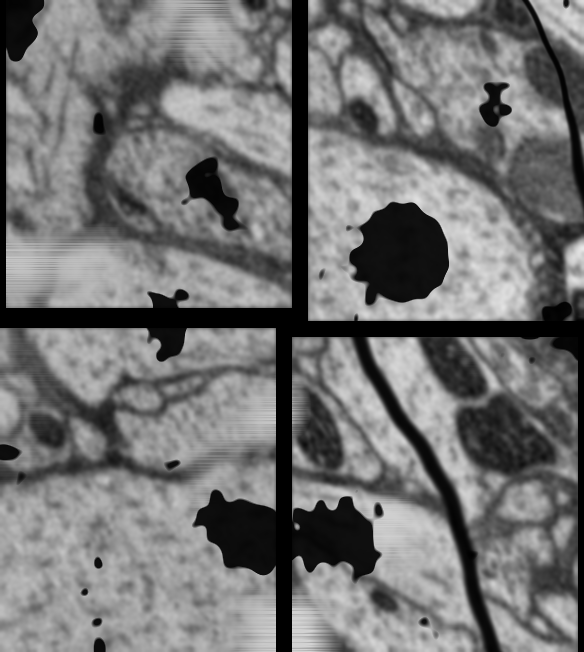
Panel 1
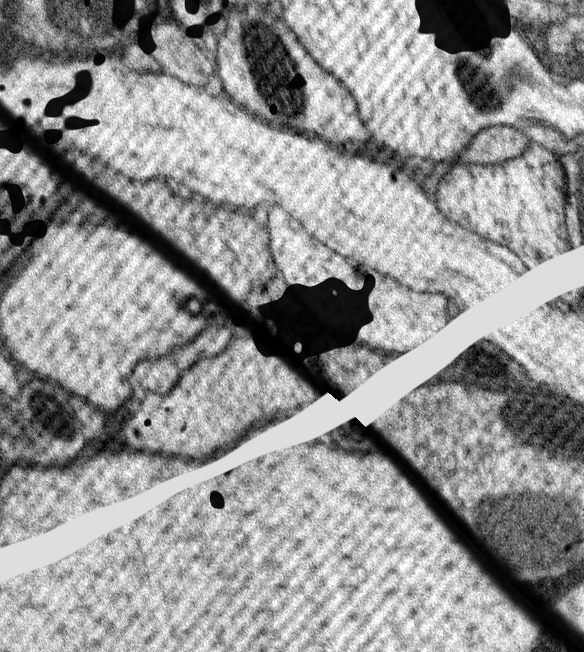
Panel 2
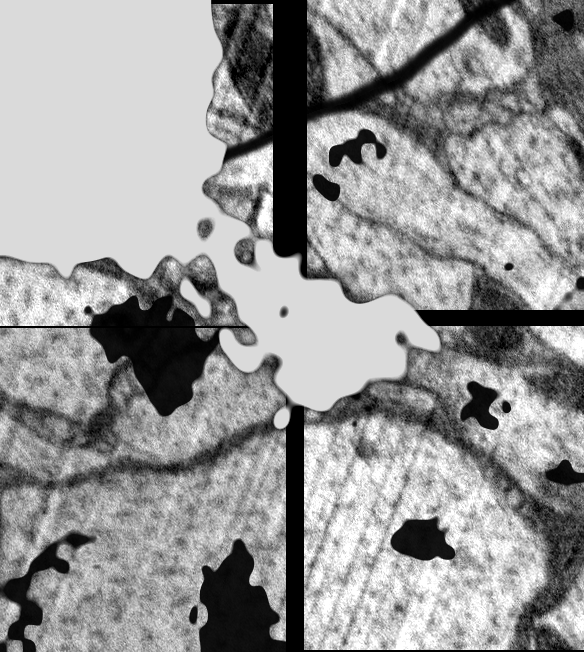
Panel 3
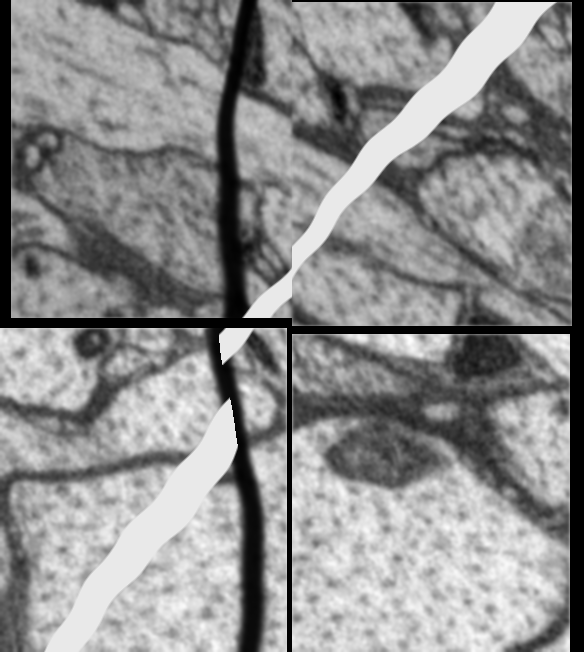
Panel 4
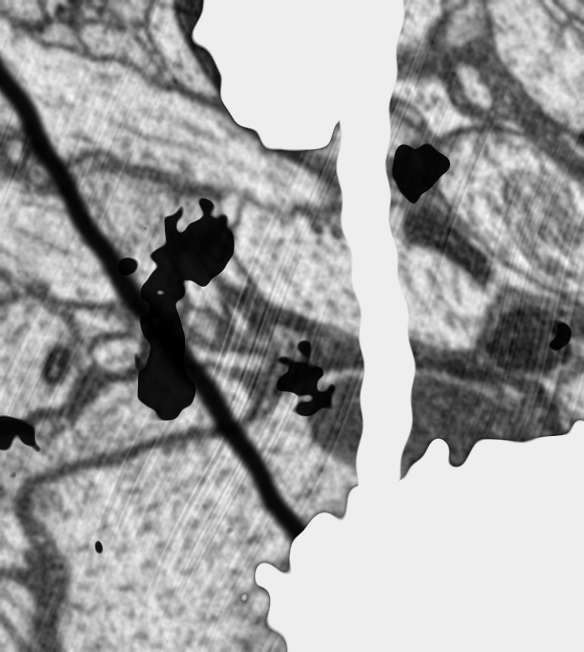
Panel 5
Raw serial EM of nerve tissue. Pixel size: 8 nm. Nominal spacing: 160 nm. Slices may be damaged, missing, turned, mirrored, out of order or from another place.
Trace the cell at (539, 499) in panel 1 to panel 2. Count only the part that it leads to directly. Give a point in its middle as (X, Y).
(497, 145)

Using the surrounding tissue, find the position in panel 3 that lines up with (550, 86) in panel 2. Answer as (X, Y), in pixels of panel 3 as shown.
(570, 67)

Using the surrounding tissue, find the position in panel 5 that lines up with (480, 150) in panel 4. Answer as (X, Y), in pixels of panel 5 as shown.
(496, 139)

